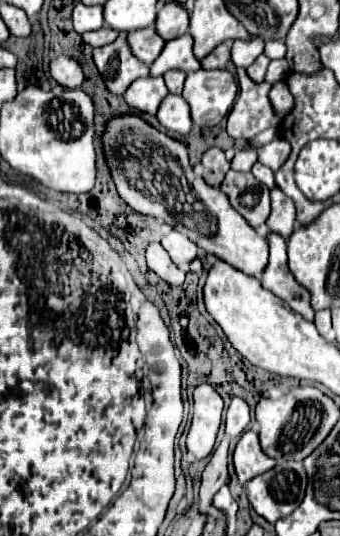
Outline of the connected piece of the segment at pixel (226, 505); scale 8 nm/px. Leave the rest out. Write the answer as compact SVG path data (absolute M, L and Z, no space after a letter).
M223 485L223 487L219 489L219 493L213 497L213 505L215 505L217 509L221 509L229 519L233 519L233 517L237 515L237 501L231 497L227 485Z

